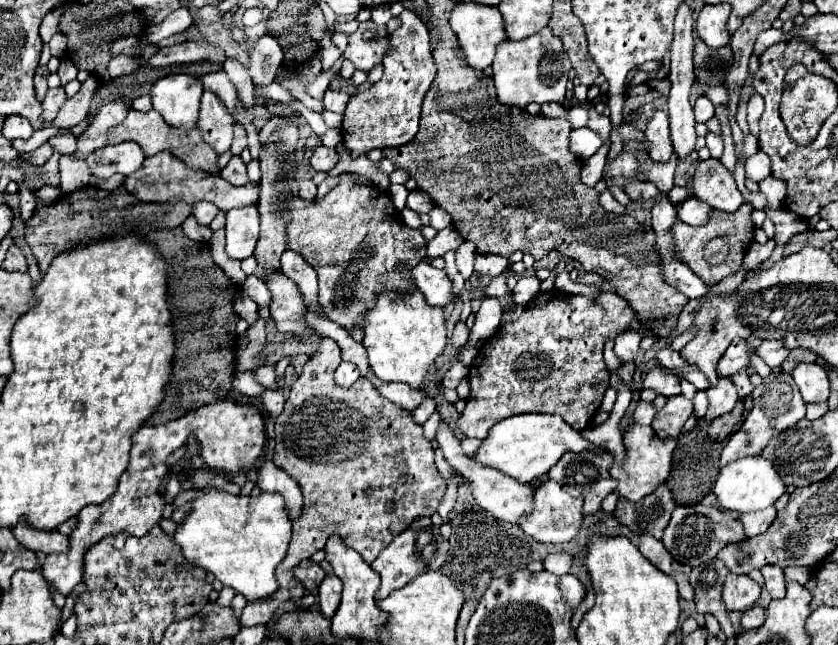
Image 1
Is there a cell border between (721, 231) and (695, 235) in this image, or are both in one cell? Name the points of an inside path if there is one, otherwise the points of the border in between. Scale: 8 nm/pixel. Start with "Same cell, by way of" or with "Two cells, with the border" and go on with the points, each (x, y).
Same cell, by way of (710, 234)

